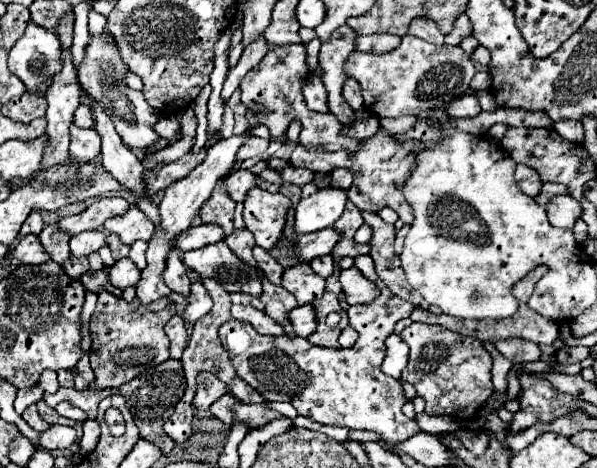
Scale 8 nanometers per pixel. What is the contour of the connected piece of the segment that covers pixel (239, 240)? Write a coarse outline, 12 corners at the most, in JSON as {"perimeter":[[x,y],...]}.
{"perimeter":[[235,230],[225,244],[231,252],[257,268],[255,238],[249,230]]}

